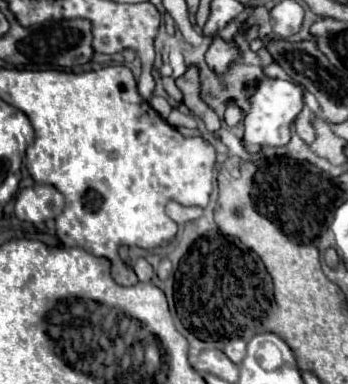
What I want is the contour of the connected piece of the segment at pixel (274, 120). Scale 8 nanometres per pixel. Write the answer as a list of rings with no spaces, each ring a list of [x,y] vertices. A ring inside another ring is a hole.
[[[261,78],[253,84],[253,96],[249,98],[249,110],[243,116],[243,148],[249,154],[261,152],[265,146],[287,146],[291,140],[291,130],[293,124],[303,110],[303,90],[301,86],[289,82],[289,80],[279,80],[279,78]]]

